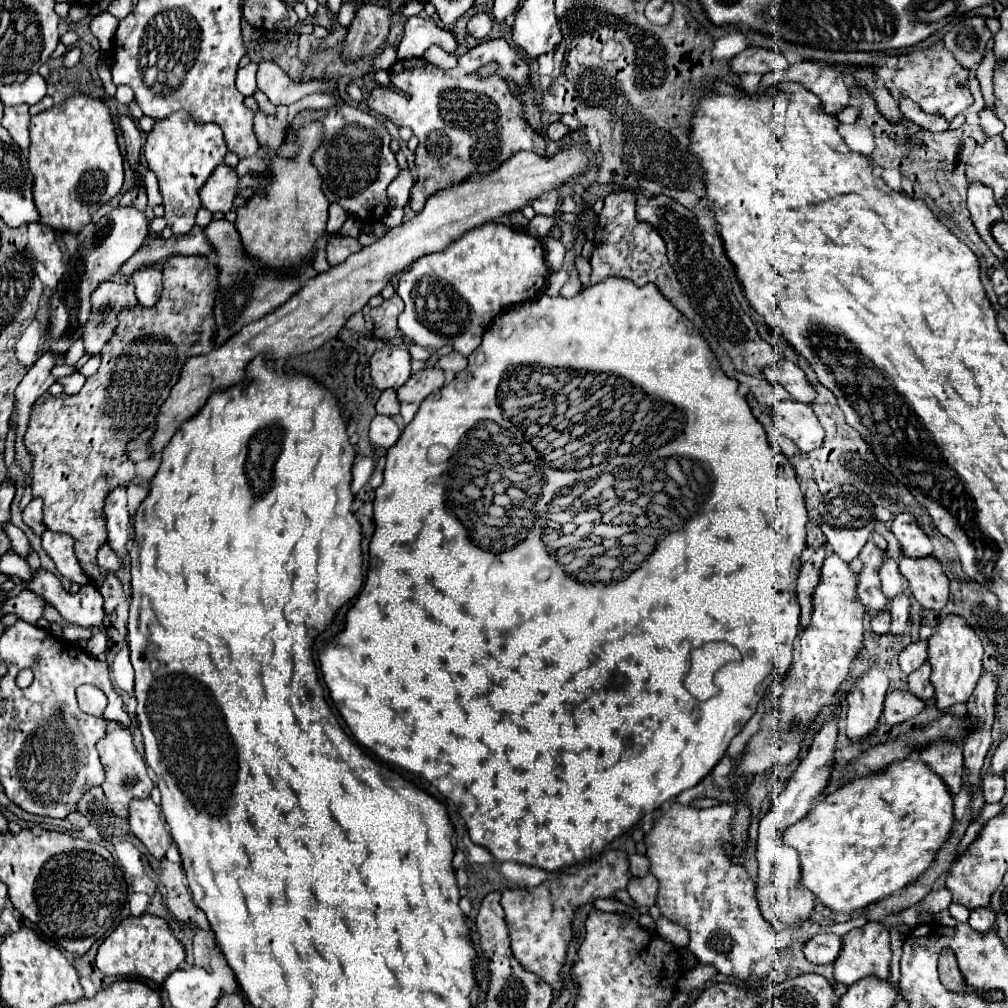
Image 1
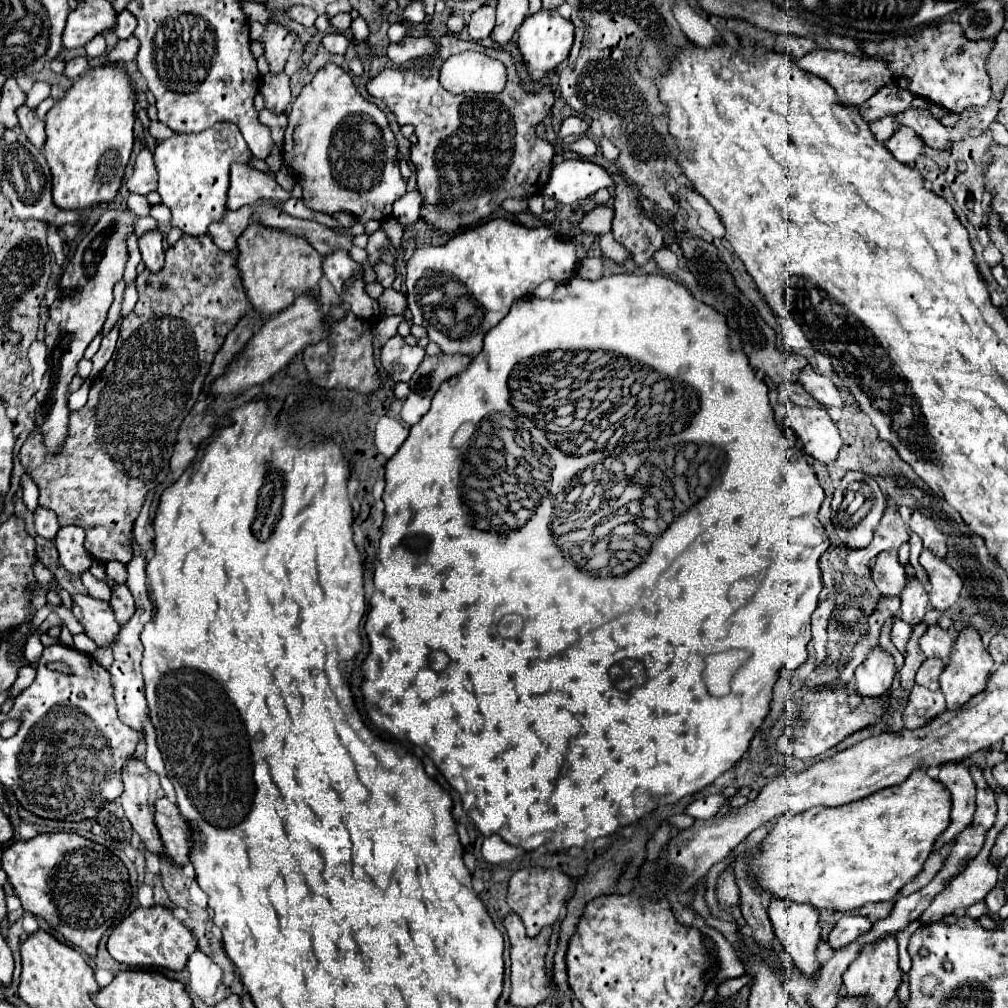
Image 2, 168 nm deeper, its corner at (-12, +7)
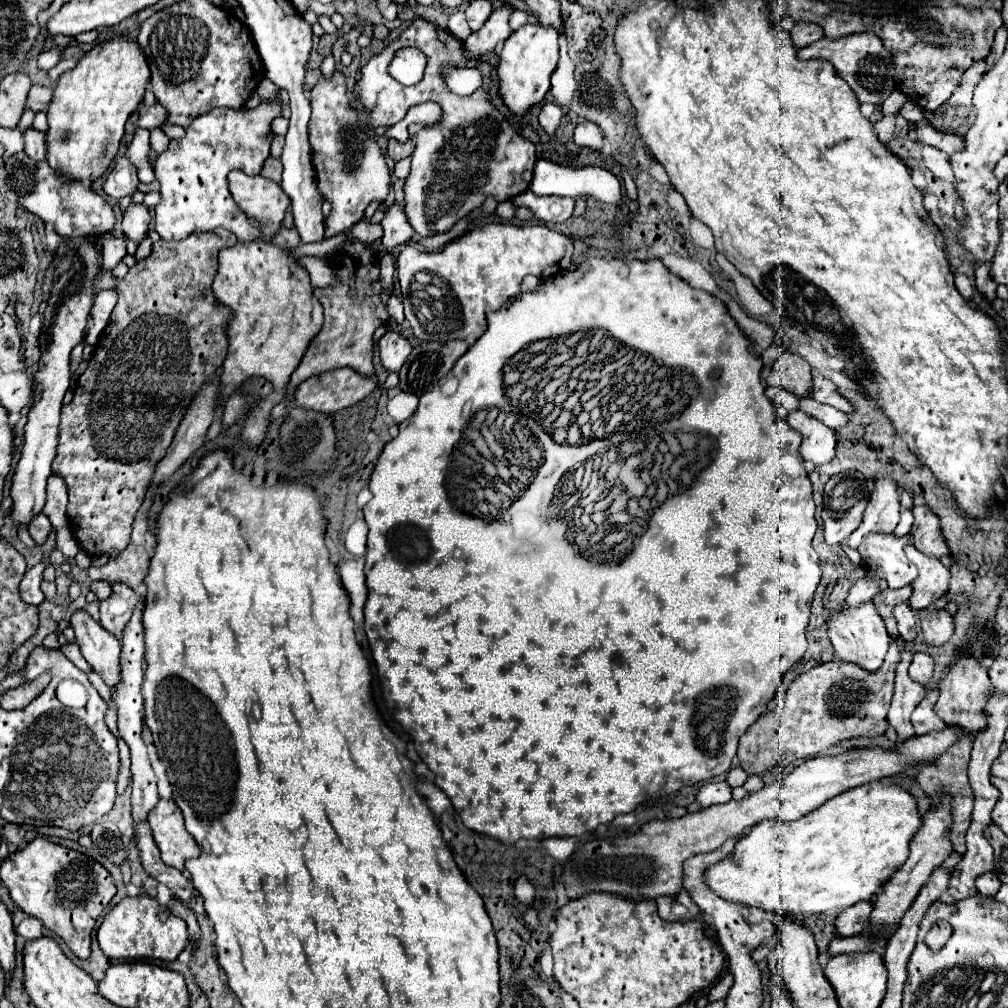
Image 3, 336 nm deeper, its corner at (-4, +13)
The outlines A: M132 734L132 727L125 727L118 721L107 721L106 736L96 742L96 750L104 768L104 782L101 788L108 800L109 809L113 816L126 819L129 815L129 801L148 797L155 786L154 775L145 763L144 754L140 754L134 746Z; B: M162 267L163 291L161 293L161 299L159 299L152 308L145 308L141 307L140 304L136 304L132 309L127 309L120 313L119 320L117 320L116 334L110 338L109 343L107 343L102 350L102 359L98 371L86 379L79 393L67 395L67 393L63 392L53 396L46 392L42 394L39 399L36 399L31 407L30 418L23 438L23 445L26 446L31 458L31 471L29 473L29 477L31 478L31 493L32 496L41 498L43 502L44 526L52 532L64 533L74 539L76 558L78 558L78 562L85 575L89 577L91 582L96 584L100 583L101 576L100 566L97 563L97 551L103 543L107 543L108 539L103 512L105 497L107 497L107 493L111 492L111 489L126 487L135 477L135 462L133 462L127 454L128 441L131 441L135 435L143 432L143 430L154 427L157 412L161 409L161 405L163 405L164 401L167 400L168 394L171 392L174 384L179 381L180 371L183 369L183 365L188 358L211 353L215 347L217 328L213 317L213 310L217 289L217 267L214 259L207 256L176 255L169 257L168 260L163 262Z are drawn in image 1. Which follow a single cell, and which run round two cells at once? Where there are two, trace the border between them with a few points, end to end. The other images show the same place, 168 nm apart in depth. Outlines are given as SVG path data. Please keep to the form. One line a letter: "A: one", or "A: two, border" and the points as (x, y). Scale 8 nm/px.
A: one
B: one

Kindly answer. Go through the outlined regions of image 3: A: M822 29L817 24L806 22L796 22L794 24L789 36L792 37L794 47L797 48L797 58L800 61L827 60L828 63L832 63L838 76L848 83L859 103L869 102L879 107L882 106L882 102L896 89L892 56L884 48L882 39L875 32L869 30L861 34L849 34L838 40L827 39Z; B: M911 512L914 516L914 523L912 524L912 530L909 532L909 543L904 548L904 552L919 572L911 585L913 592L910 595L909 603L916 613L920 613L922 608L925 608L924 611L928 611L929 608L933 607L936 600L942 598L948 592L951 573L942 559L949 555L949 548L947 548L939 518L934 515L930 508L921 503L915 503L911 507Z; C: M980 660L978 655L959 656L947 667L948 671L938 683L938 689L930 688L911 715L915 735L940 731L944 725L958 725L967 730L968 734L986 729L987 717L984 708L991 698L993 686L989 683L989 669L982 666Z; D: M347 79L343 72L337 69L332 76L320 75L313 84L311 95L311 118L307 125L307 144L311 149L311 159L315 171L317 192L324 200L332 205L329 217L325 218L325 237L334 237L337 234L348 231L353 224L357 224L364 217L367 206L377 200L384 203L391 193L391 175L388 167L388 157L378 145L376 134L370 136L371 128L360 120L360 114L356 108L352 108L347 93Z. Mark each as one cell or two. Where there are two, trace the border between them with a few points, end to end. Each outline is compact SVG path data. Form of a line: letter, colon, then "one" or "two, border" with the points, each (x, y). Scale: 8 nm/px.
A: two, border (824, 37), (810, 43), (797, 49)
B: two, border (909, 543), (926, 555), (941, 560)
C: two, border (938, 689), (933, 710), (945, 724)
D: one

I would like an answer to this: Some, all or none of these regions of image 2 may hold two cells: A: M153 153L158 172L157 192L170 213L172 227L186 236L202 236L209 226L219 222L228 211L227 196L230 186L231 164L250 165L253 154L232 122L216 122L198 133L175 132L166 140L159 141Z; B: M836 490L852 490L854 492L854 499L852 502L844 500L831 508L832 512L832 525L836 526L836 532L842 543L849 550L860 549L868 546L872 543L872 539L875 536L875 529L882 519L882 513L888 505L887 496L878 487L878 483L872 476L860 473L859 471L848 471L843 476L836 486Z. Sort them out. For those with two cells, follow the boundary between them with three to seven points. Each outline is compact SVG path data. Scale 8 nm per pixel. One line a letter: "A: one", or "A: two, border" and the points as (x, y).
A: one
B: one

